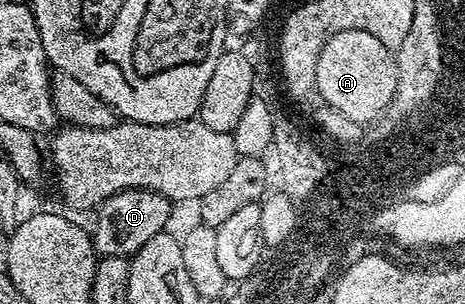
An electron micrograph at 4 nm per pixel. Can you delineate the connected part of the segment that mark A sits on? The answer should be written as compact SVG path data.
M348 30L327 40L319 56L316 93L330 111L353 122L372 124L388 109L396 94L398 67L394 51L384 46L371 32Z

